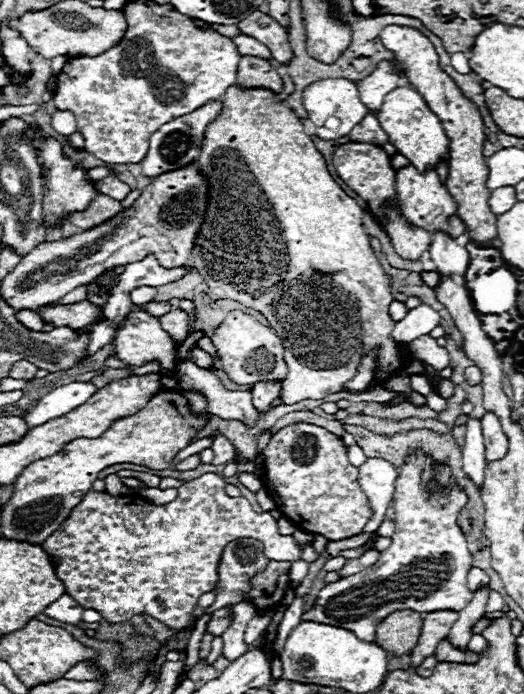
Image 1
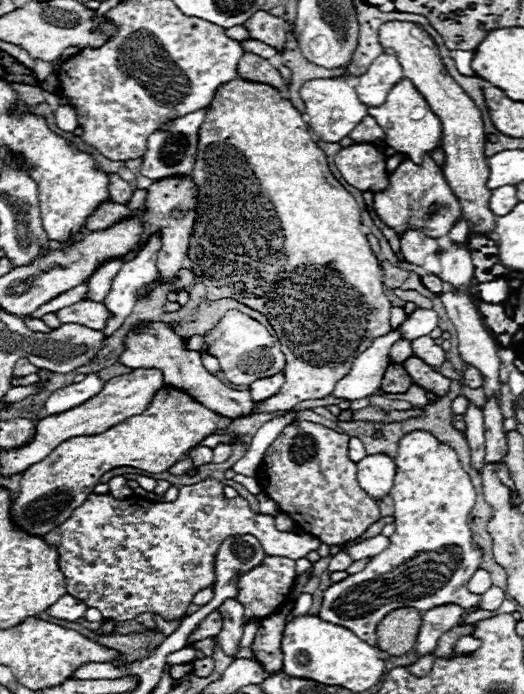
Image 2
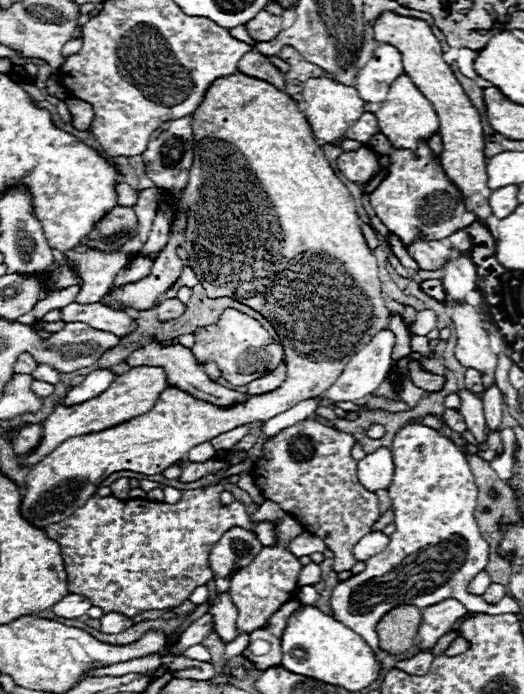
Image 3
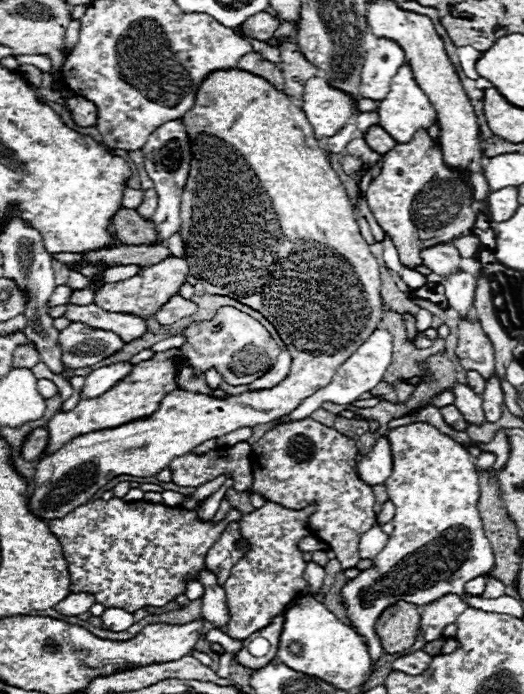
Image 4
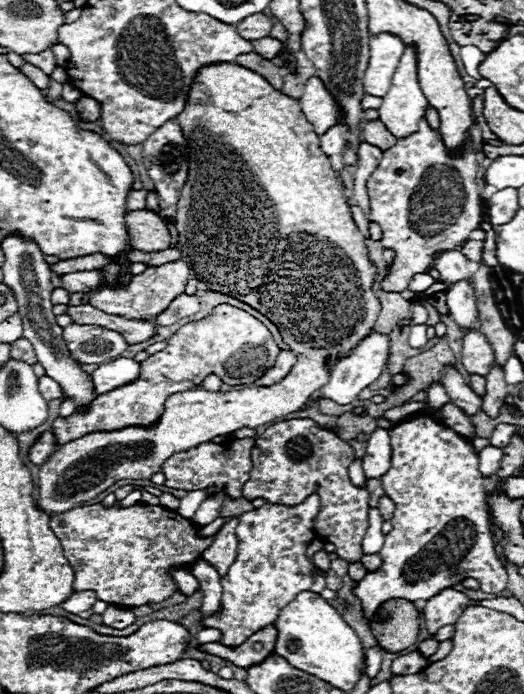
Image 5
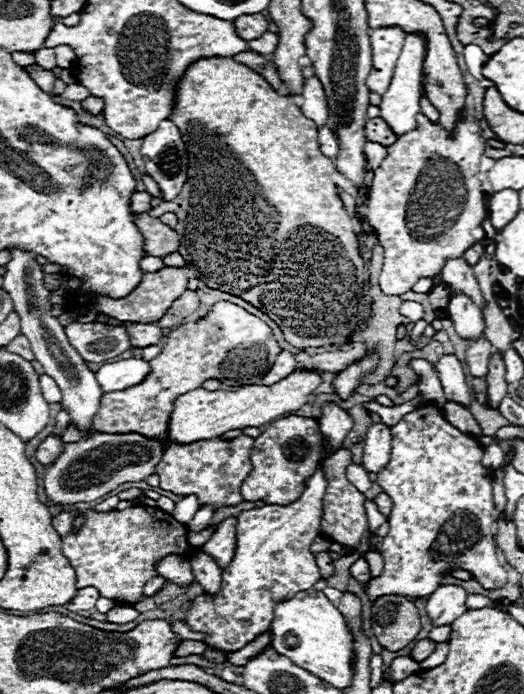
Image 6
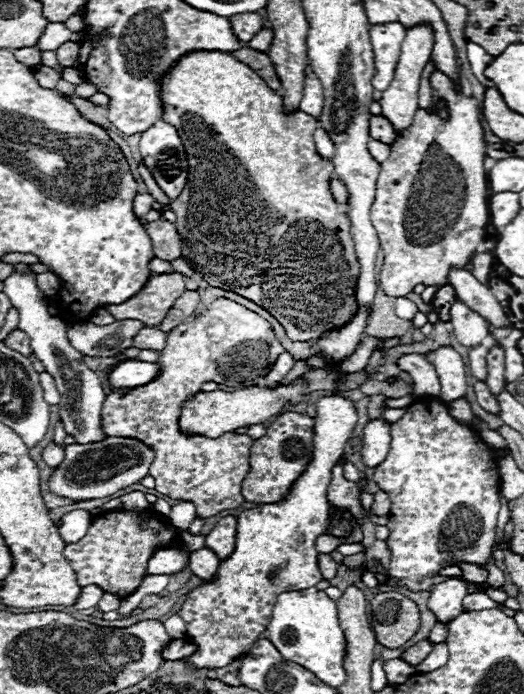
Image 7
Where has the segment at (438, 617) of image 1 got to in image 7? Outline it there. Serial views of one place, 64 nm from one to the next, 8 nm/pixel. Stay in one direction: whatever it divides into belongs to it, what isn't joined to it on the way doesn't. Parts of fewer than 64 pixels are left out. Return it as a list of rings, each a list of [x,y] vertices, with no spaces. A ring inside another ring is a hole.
[[[450,578],[432,588],[428,608],[436,614],[438,622],[448,624],[452,618],[464,612],[462,600],[468,594],[466,584],[460,578]]]

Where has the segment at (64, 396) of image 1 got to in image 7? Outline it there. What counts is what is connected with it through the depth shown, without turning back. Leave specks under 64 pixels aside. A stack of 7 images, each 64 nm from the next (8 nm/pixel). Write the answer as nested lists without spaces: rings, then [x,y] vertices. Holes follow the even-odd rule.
[[[126,360],[118,364],[112,374],[110,374],[110,386],[114,390],[118,388],[136,388],[152,382],[160,372],[160,366],[156,362],[136,362],[136,360]]]

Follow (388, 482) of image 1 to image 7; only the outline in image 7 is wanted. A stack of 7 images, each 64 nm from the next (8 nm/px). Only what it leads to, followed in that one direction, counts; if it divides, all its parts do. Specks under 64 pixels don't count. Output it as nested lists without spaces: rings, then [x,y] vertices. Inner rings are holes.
[[[376,418],[364,426],[362,436],[362,462],[370,468],[378,466],[390,450],[390,422]]]

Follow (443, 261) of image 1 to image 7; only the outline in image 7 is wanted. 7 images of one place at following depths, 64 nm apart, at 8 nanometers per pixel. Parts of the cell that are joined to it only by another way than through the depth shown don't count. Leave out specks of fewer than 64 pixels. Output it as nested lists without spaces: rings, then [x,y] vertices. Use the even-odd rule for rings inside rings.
[[[456,300],[450,308],[450,322],[452,322],[452,330],[454,336],[460,344],[464,344],[466,348],[474,348],[478,344],[482,344],[484,338],[490,336],[488,324],[482,316],[474,314],[462,300]]]

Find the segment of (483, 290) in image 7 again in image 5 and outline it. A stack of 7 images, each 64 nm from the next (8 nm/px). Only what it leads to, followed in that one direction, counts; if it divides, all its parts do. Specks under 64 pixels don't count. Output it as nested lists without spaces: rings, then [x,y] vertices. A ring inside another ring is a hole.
[[[452,250],[446,254],[434,256],[434,268],[440,272],[440,278],[444,282],[460,282],[460,280],[472,280],[480,262],[474,262],[464,258],[460,250]]]

